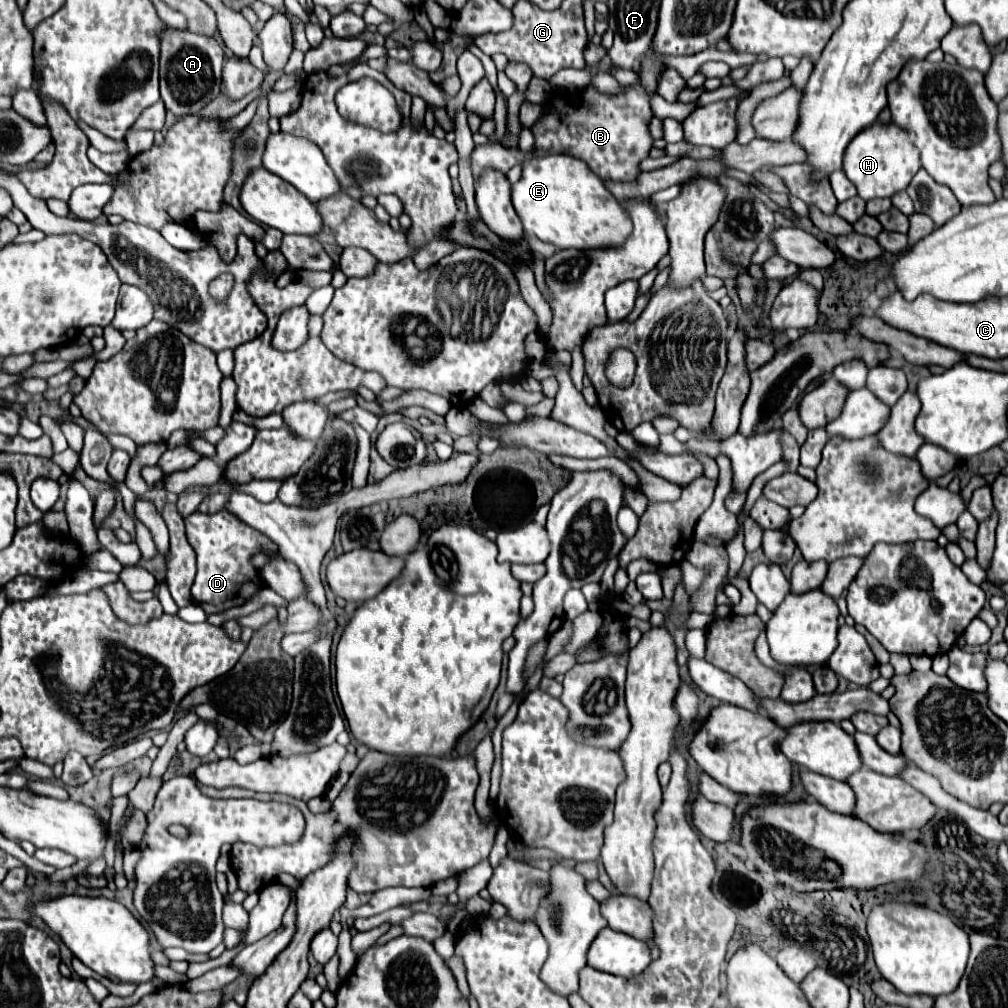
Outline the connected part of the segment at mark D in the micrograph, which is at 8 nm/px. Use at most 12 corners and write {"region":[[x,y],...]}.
{"region":[[227,511],[185,517],[193,601],[243,605],[261,587],[249,557],[277,547]]}

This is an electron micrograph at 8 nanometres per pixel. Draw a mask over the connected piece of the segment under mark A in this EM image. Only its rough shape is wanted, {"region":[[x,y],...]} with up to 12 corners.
{"region":[[161,31],[161,99],[175,117],[219,95],[213,37]]}

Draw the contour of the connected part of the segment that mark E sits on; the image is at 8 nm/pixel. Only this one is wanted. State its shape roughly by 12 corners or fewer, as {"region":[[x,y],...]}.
{"region":[[585,161],[523,163],[511,201],[557,249],[621,245],[623,205]]}

